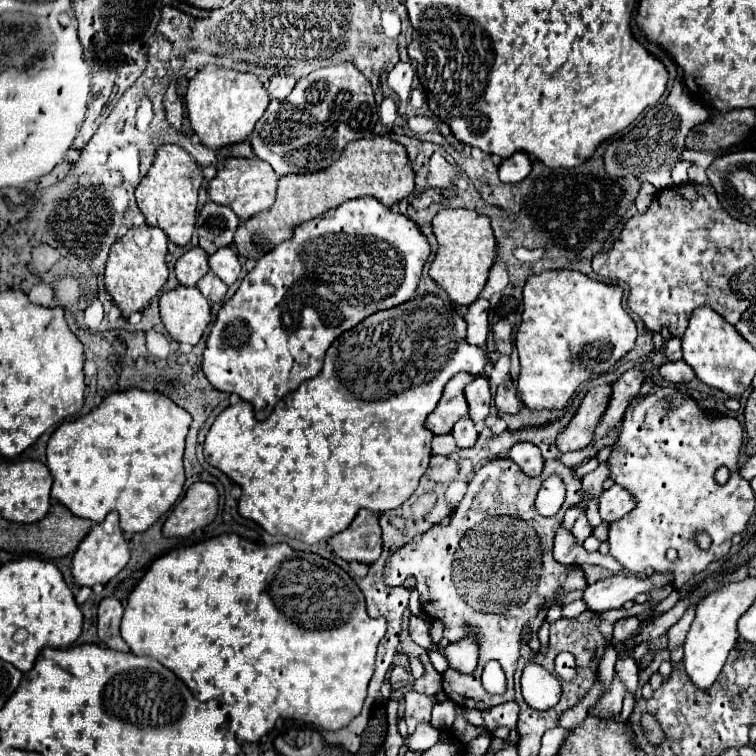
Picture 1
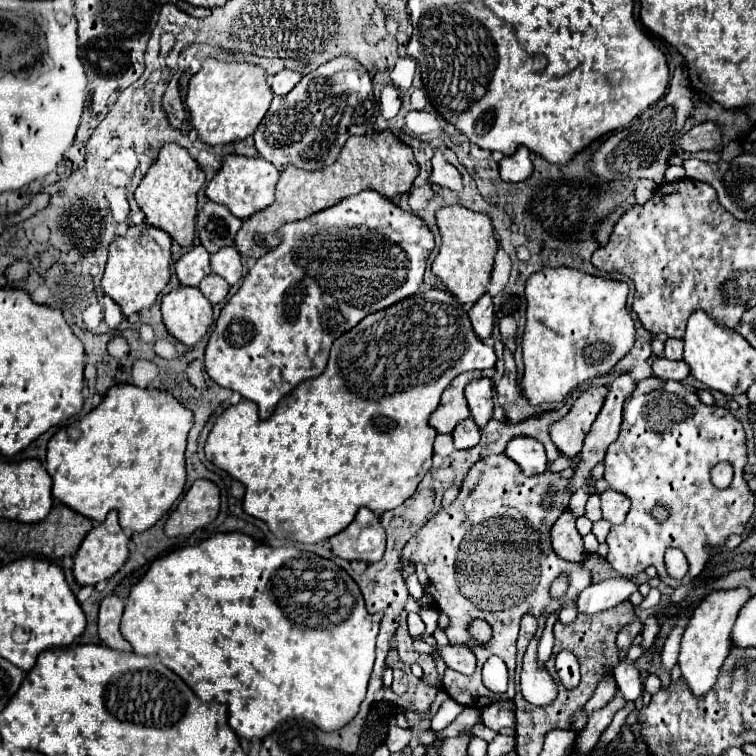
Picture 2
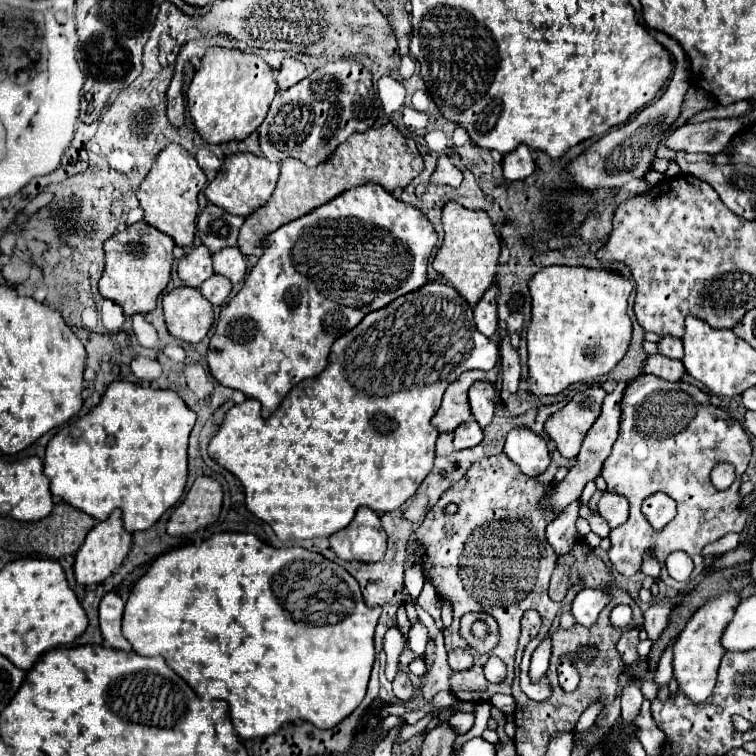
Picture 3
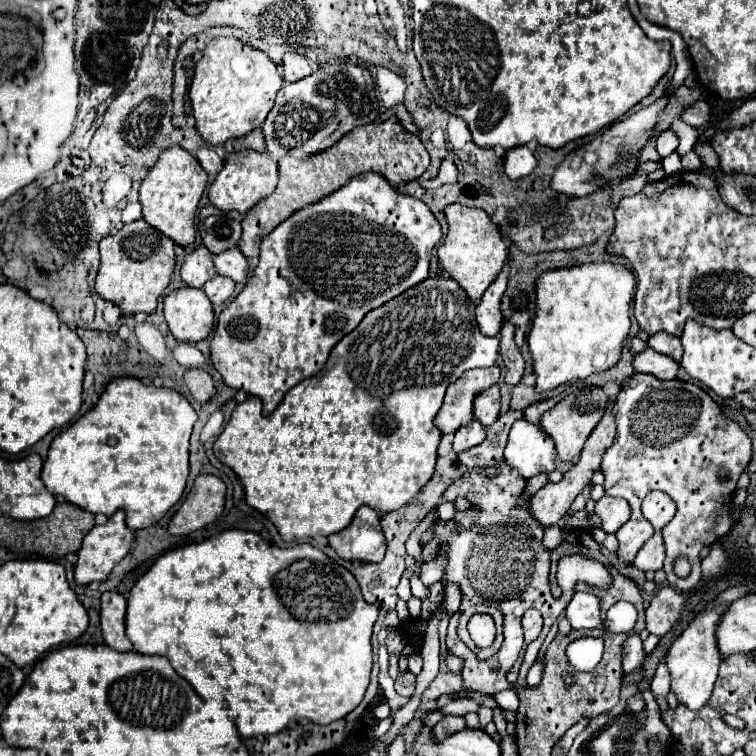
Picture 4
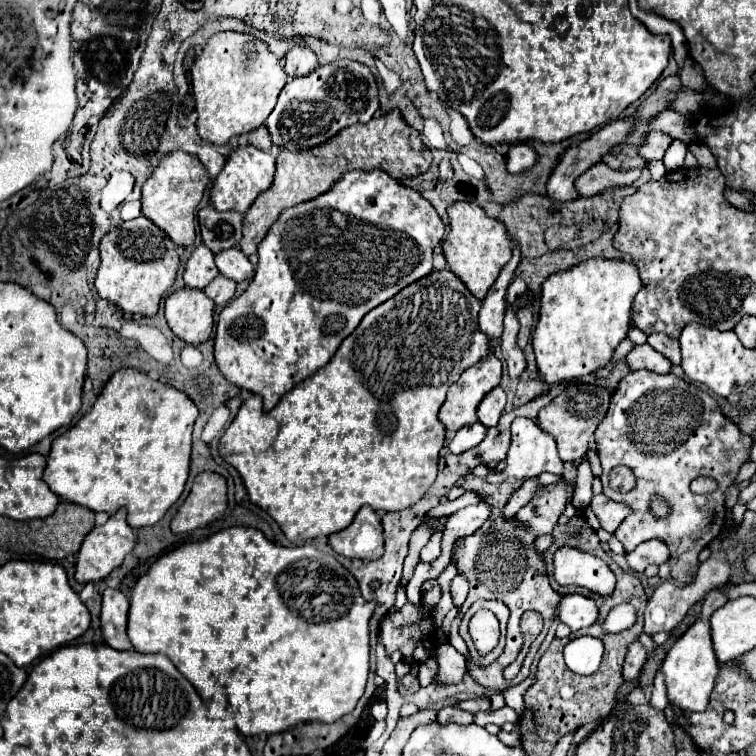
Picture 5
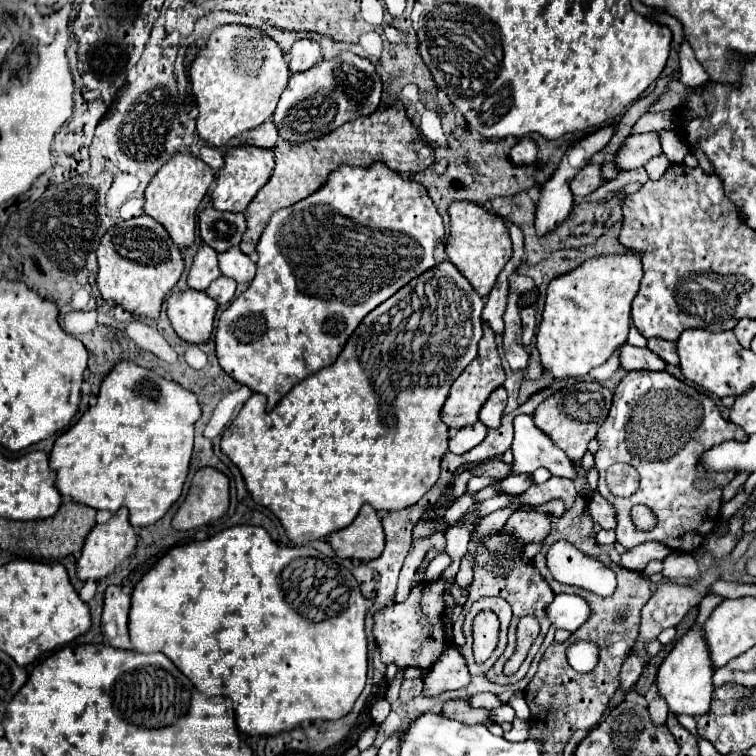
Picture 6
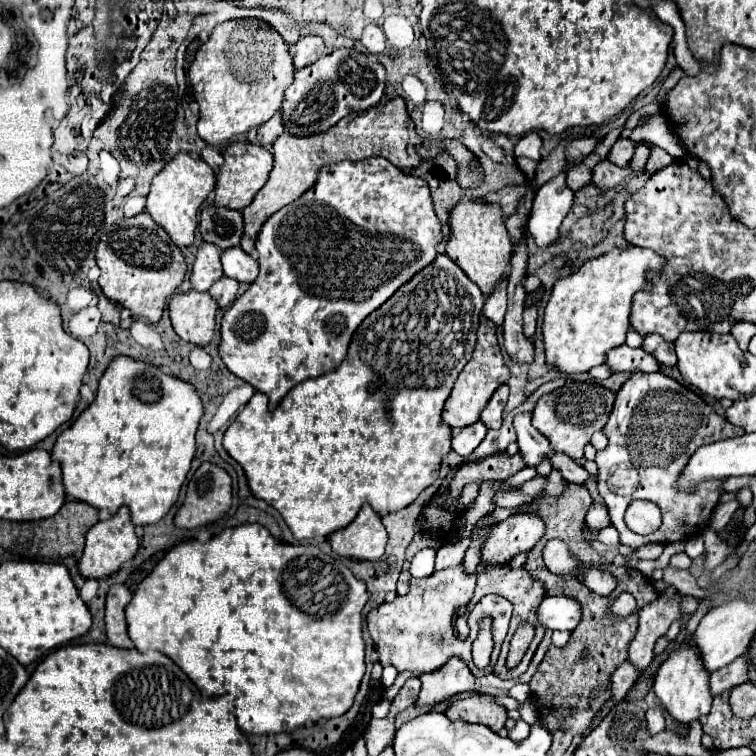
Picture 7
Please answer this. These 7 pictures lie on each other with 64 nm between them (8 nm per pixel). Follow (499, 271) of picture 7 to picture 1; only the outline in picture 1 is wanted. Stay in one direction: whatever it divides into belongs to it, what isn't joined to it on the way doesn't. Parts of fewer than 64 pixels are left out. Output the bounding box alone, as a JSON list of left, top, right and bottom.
[428,208,496,306]

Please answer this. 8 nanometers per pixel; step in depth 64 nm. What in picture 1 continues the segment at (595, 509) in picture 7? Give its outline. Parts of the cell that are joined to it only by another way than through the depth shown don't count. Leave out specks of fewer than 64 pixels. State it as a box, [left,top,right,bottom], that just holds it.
[598,484,636,522]

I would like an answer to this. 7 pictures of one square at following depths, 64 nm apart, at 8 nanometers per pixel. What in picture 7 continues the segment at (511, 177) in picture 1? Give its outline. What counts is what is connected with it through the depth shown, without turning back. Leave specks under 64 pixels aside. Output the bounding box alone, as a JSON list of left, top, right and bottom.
[514,132,542,160]

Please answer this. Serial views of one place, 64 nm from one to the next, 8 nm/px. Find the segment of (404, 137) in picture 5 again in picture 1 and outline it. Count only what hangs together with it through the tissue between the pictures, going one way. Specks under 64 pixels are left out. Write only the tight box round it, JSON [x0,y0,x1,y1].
[234,136,414,258]

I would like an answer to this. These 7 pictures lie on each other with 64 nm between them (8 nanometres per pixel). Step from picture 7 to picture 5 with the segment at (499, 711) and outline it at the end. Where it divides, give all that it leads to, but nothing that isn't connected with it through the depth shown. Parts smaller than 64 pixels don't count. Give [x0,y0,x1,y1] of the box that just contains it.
[438,706,472,724]

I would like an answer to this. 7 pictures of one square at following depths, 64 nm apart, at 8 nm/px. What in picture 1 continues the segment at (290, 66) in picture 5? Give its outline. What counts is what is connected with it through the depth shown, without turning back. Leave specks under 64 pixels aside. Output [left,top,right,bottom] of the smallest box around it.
[268,74,296,102]

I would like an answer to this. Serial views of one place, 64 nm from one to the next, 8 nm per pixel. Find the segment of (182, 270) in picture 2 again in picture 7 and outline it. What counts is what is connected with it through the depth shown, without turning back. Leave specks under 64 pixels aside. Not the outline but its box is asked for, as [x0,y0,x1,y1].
[190,242,222,292]

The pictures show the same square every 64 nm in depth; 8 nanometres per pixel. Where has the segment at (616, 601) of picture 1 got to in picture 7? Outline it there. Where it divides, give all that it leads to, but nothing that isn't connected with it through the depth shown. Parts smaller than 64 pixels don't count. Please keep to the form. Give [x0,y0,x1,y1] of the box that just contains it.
[538,596,582,632]

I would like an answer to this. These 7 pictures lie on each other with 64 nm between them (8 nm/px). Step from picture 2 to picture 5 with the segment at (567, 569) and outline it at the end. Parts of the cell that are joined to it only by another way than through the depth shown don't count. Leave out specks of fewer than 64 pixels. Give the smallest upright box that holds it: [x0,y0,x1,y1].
[448,474,560,690]

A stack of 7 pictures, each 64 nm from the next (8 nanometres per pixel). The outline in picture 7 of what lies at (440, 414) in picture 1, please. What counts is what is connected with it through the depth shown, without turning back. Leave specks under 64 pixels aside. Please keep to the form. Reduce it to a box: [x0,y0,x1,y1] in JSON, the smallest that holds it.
[442,316,510,428]

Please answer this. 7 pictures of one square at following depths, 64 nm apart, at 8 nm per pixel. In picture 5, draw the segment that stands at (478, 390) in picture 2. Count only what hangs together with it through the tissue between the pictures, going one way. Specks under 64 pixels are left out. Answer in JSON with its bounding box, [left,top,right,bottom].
[478,386,506,428]

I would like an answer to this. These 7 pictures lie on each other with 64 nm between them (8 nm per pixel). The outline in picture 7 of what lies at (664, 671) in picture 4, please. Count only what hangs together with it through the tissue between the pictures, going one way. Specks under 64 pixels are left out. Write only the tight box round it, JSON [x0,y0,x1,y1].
[646,706,666,734]

